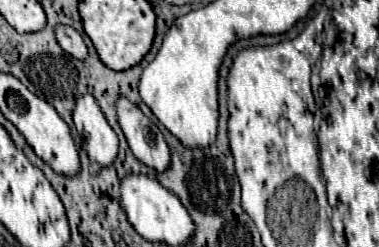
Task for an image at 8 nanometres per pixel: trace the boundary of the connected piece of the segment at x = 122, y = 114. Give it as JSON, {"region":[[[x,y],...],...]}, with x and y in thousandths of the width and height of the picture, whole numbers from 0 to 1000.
{"region":[[[325,389],[303,413],[303,445],[309,494],[335,559],[351,632],[414,696],[441,688],[451,632],[425,526],[404,494],[393,494],[393,478],[351,413]]]}

